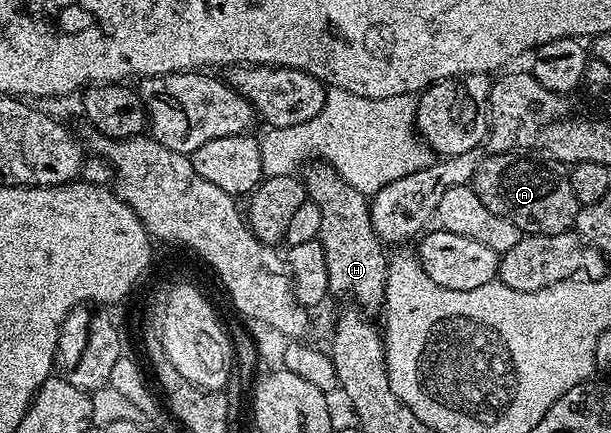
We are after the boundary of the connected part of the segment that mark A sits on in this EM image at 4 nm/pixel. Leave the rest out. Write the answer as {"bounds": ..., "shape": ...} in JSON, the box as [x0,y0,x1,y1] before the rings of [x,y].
{"bounds":[471,151,579,235],"shape":[[[529,151],[490,152],[488,156],[478,160],[471,184],[475,195],[495,215],[511,219],[525,235],[568,233],[576,226],[579,206],[562,162]]]}

